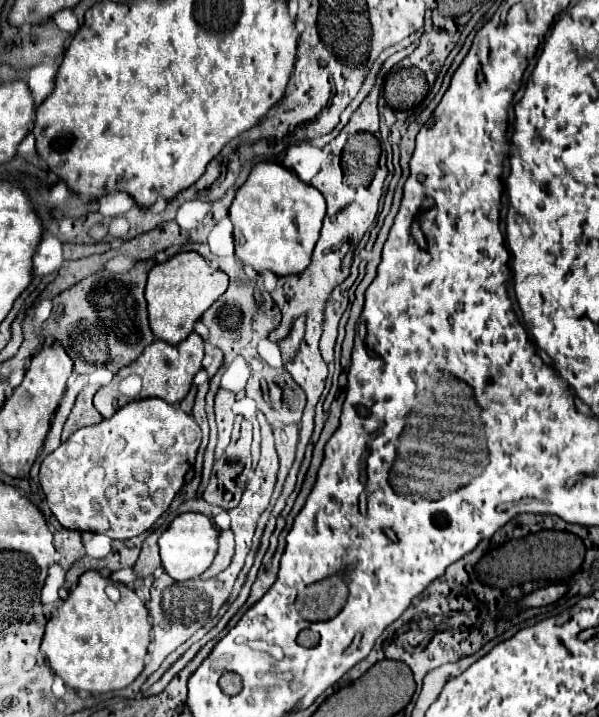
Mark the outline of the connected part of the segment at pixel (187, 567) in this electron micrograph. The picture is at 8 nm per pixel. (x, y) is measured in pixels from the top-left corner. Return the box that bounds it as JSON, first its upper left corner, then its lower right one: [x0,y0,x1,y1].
[158,512,220,582]

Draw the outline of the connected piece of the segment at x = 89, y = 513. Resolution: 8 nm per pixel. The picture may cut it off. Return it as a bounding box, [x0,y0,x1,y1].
[40,398,200,540]

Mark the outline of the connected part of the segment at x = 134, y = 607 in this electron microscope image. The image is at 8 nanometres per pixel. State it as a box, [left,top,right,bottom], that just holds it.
[42,572,152,694]

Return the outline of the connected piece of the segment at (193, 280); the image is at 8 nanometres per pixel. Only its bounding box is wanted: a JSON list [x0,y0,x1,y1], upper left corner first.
[146,252,228,344]

